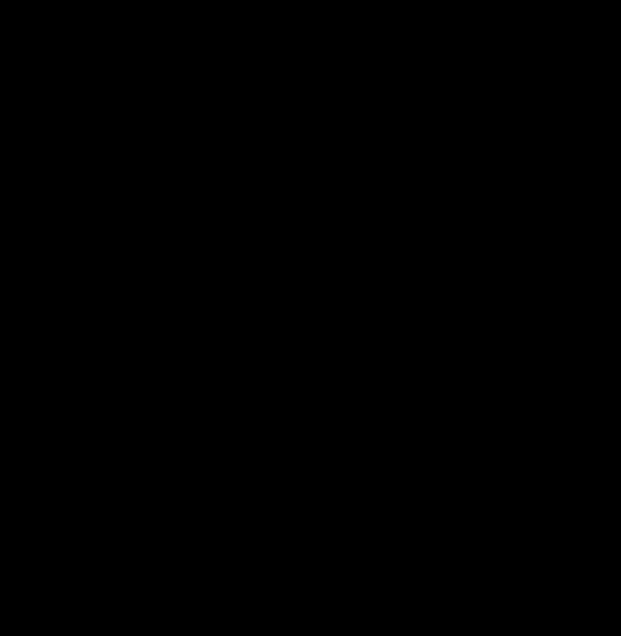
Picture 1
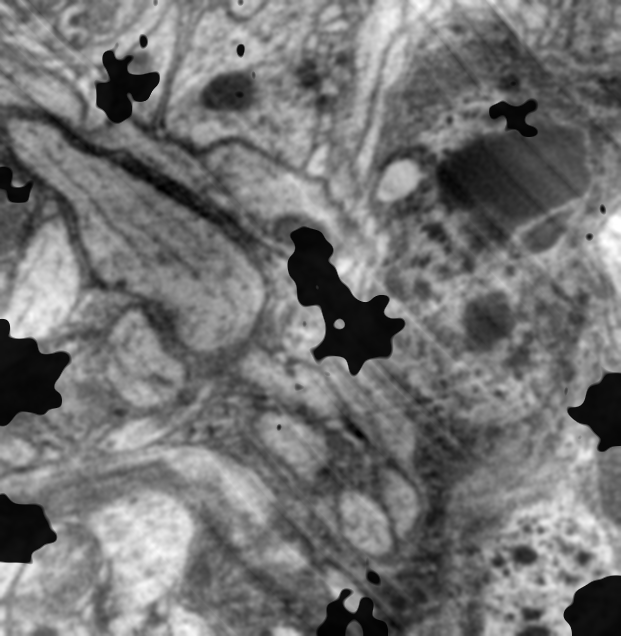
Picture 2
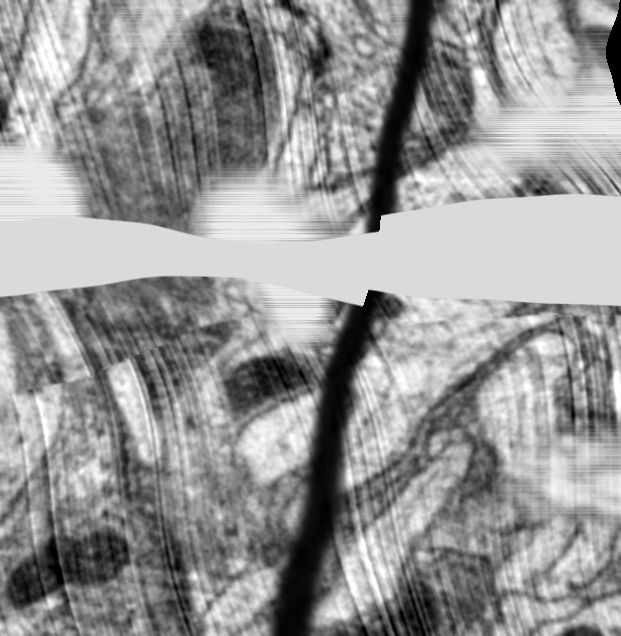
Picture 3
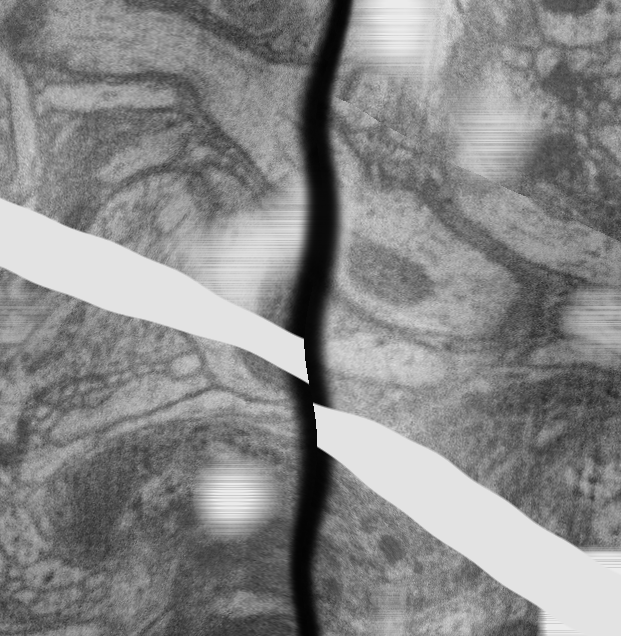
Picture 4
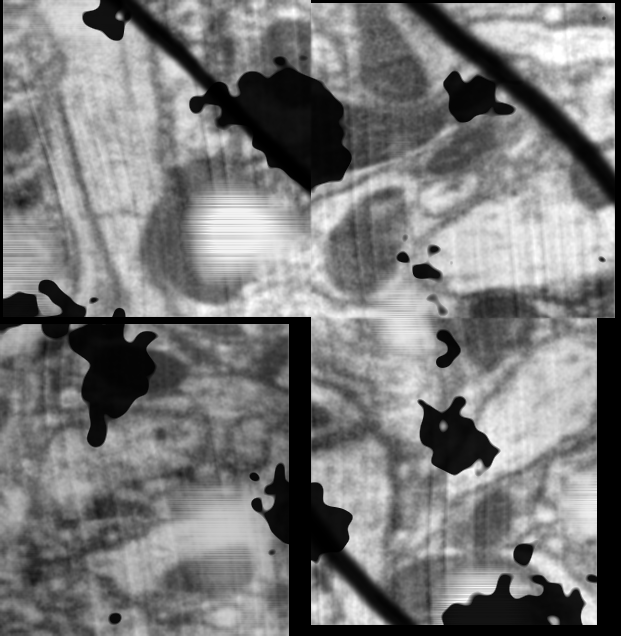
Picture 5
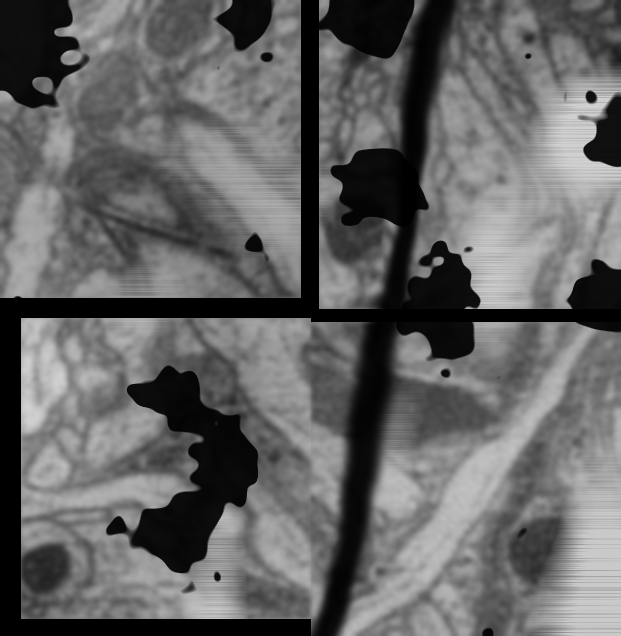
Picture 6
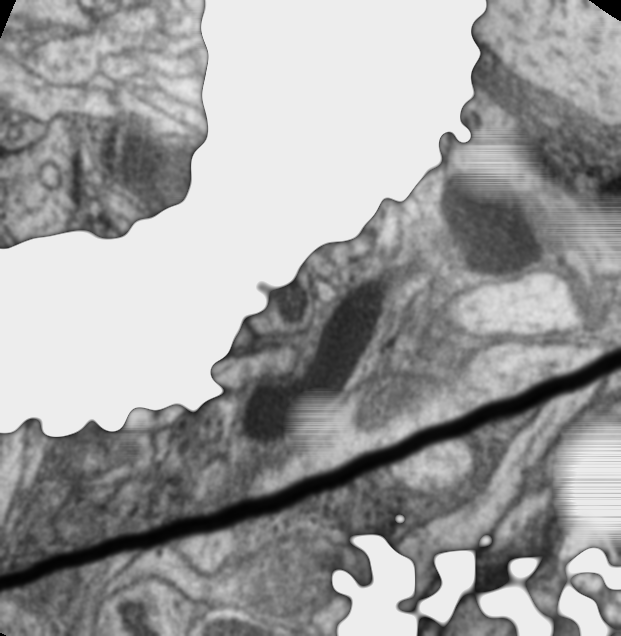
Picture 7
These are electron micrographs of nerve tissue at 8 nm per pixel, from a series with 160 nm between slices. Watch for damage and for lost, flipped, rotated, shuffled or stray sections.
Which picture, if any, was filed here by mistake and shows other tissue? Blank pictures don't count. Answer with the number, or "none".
5

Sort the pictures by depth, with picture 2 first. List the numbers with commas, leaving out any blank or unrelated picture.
2, 4, 3, 6, 7

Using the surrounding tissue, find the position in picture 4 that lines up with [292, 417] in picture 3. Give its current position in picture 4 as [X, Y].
[391, 362]

